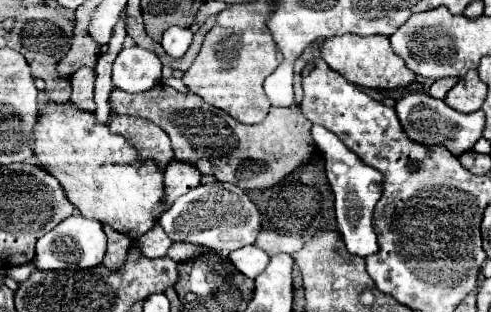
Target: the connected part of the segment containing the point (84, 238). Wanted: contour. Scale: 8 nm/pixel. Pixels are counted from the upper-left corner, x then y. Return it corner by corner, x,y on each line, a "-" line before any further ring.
73,214
61,224
57,224
49,234
41,236
37,242
37,254
33,264
39,270
65,270
65,268
79,268
79,256
81,256
81,268
95,268
103,262
107,248
107,236
103,232
101,222
93,218
85,218
81,214

